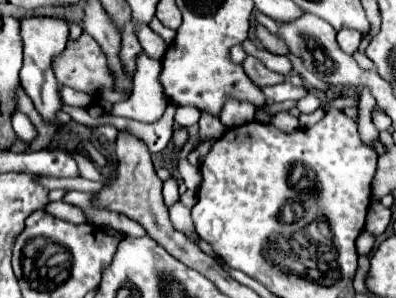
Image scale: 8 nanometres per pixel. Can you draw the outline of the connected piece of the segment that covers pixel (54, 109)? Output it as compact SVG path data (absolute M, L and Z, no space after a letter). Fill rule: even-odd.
M26 18L22 20L22 40L24 40L24 66L20 70L20 80L24 92L32 98L38 114L46 124L62 126L56 118L56 114L62 108L60 100L60 84L52 70L52 60L58 58L68 42L68 24L60 18Z

